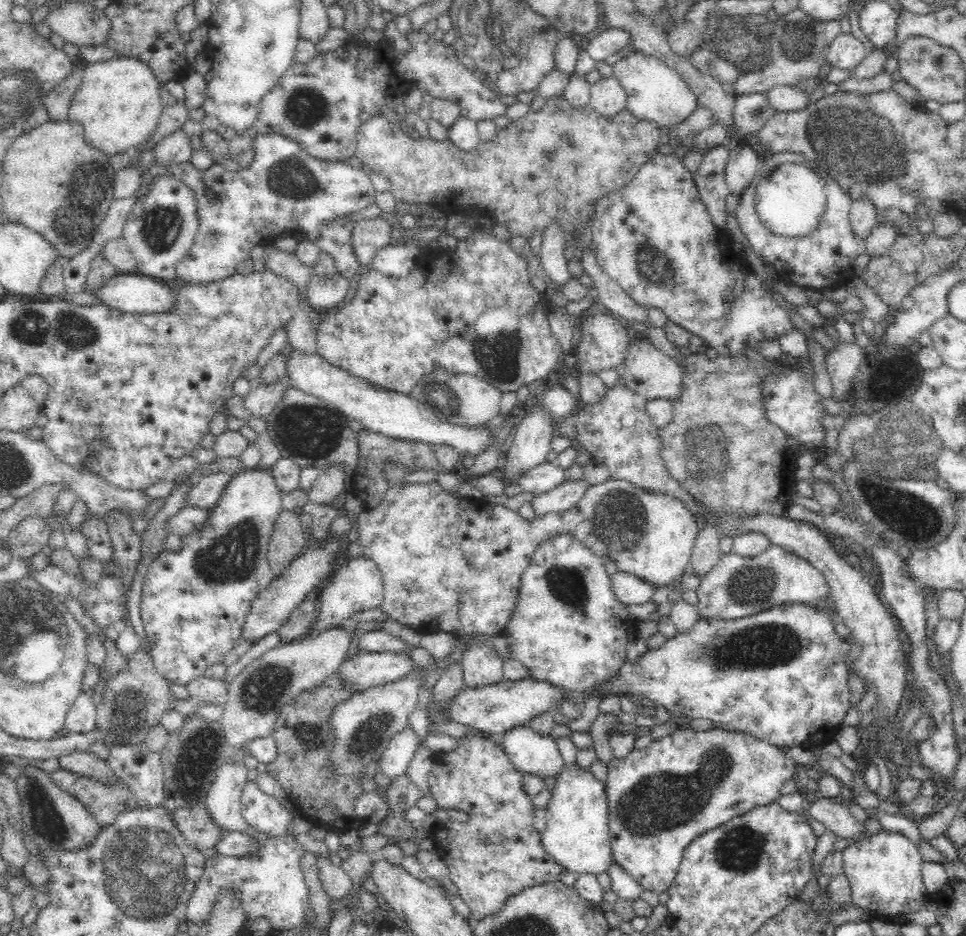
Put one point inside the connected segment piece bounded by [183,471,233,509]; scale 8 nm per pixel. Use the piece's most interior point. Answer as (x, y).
(205, 491)

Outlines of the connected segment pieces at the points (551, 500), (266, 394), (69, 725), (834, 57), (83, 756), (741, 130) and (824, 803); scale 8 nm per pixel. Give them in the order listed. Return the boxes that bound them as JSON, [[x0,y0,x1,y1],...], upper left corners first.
[[532,477,592,515],[243,377,292,419],[64,692,99,733],[826,32,867,70],[58,751,121,786],[727,91,779,145],[807,797,861,842]]

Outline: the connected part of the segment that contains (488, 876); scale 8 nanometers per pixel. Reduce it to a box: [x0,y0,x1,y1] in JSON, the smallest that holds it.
[427,734,564,920]

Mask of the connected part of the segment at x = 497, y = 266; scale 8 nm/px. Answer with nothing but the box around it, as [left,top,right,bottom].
[315,228,564,395]

